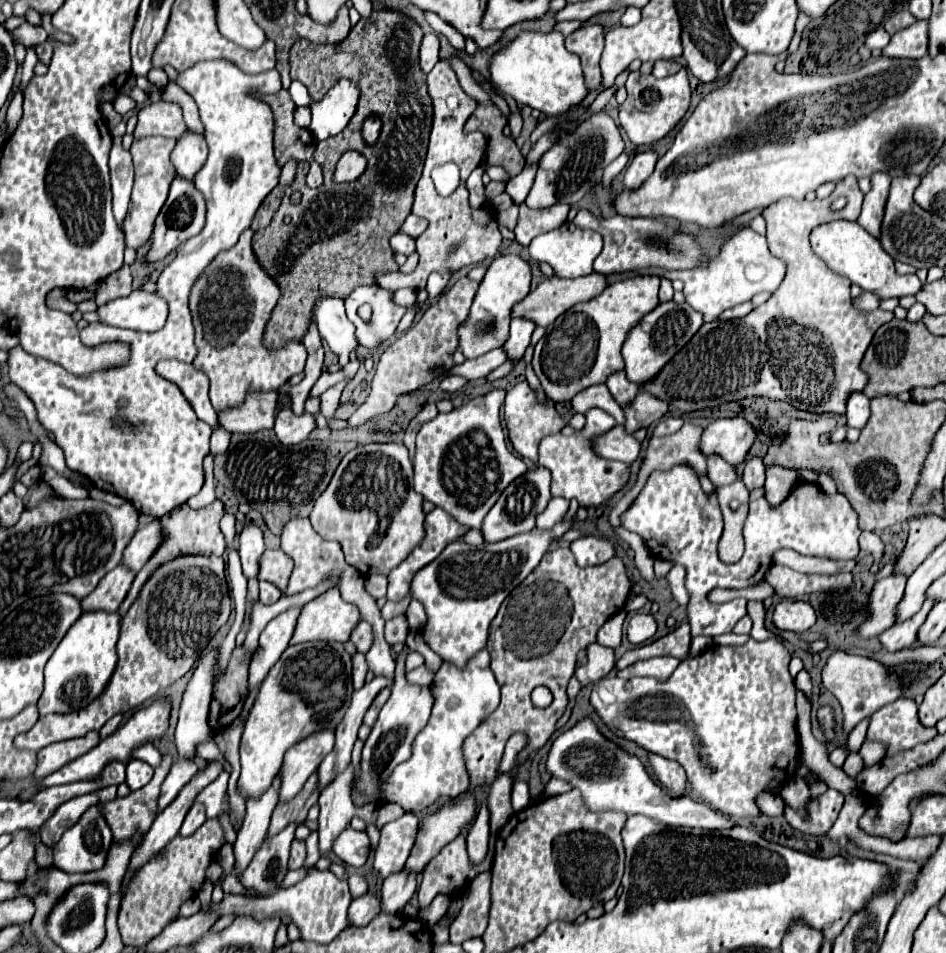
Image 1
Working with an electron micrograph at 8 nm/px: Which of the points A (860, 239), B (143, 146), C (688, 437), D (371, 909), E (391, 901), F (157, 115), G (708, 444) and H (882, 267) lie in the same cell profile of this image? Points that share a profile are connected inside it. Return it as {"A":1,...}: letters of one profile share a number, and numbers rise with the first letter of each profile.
{"A":1,"B":2,"C":3,"D":4,"E":5,"F":6,"G":7,"H":1}

